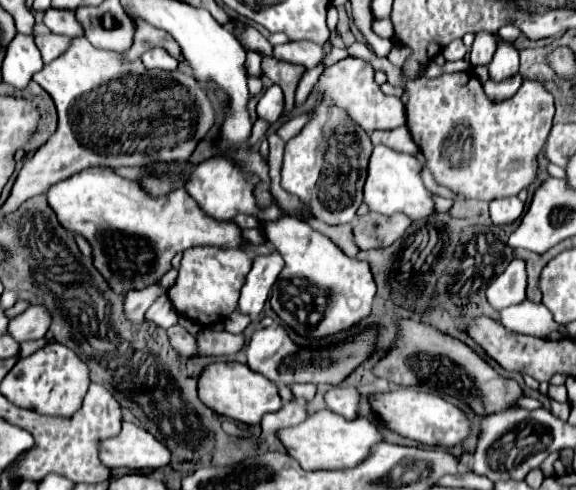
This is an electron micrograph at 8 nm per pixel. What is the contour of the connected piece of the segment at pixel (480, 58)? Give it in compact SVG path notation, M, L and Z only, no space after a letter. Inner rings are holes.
M477 33L475 35L475 43L471 47L471 55L469 55L469 61L473 67L477 65L489 65L489 61L493 59L493 53L497 49L497 43L495 43L495 37L491 33Z

